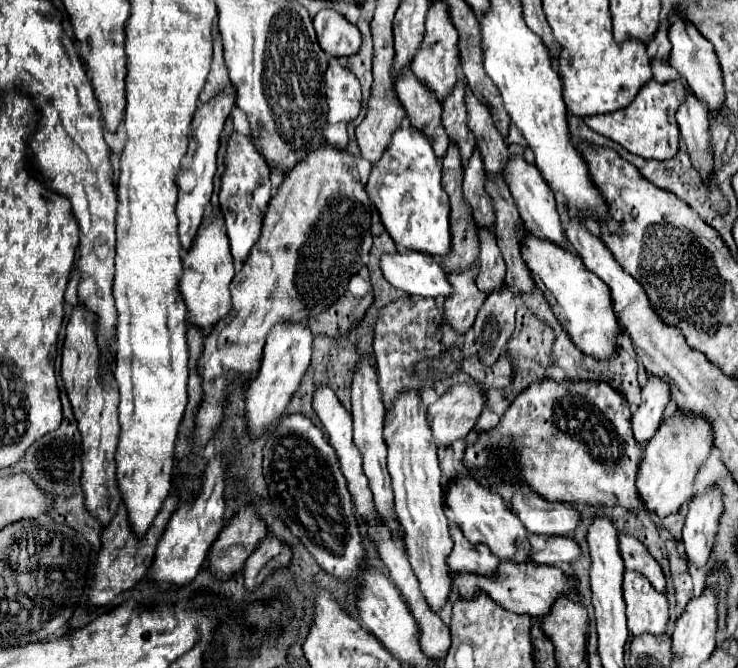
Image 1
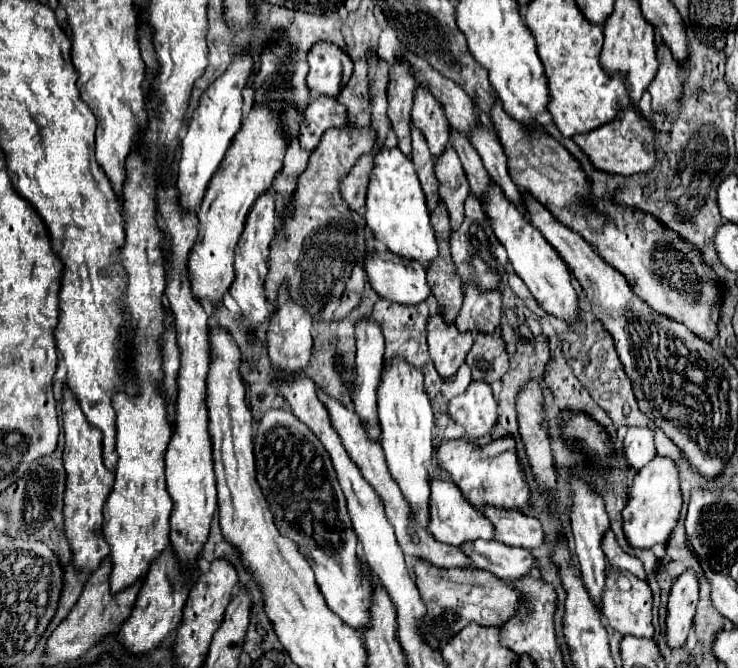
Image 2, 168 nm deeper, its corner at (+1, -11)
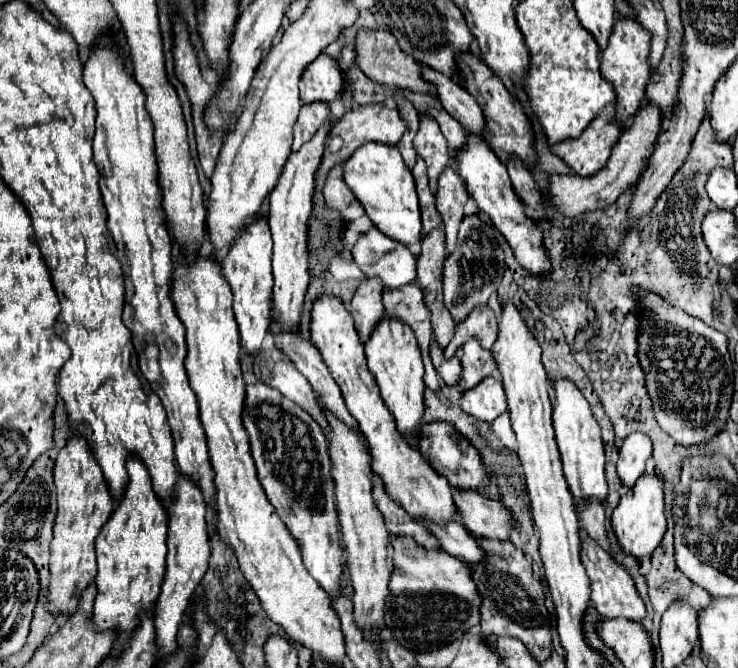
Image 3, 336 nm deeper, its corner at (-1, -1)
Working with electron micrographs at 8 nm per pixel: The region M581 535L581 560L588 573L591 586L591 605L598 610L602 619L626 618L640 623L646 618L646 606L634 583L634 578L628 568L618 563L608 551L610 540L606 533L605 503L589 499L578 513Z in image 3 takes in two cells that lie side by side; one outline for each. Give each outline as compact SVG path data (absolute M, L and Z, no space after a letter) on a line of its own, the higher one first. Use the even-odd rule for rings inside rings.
M589 499L578 513L580 529L590 537L593 542L597 542L603 550L610 550L610 540L606 533L605 503L596 499Z
M587 534L581 535L581 560L588 573L591 586L591 605L598 610L602 619L626 618L640 623L646 618L646 606L634 583L628 568L618 563L607 550L593 542Z

